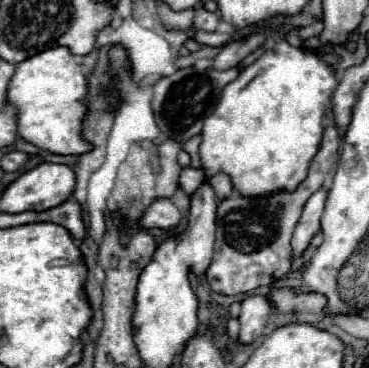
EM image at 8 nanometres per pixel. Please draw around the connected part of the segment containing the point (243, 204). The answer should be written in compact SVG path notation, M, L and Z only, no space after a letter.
M328 125L324 131L320 151L316 153L310 165L308 177L294 191L276 191L272 195L262 195L262 197L244 197L240 193L232 193L224 201L220 201L216 219L214 257L210 267L206 269L206 281L210 283L212 291L222 295L250 293L258 287L268 287L276 279L288 275L292 265L290 239L294 227L302 215L308 197L320 189L328 173L334 169L340 145L342 139L338 135L338 127Z

